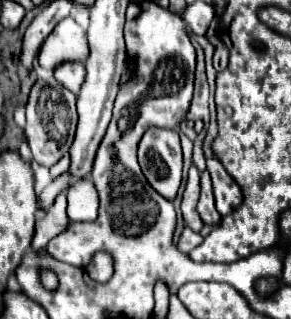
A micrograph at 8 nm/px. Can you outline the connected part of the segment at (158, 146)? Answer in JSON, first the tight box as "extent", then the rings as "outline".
{"extent":[138,127,182,199],"outline":[[[150,127],[138,145],[138,163],[148,183],[166,199],[174,199],[182,181],[182,149],[174,129]]]}

